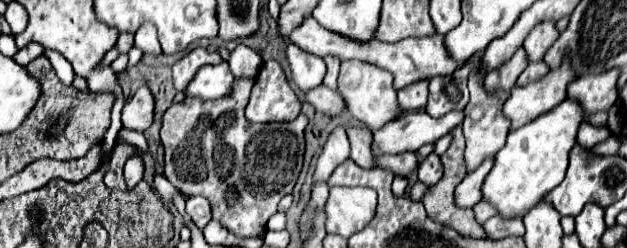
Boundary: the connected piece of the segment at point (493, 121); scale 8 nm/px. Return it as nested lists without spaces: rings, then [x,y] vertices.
[[[481,70],[469,78],[469,90],[471,90],[471,102],[467,104],[467,118],[461,124],[465,140],[467,140],[467,148],[465,148],[467,172],[475,170],[485,158],[493,158],[495,152],[499,152],[499,148],[503,148],[507,134],[509,134],[509,120],[501,112],[501,106],[507,100],[507,94],[501,92],[499,96],[489,96],[483,86]]]

